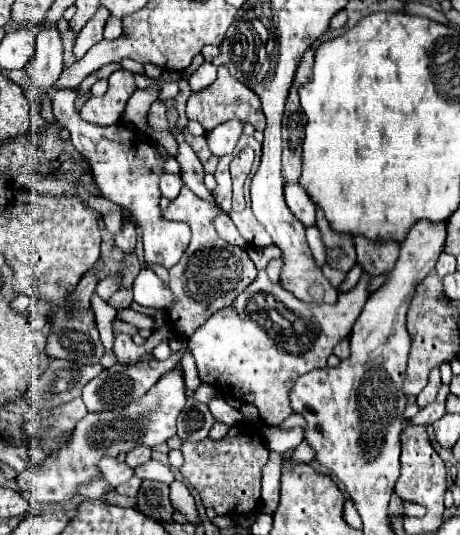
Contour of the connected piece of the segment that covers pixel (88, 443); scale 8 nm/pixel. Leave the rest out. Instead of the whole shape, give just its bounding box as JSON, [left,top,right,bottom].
[16,370,186,502]

